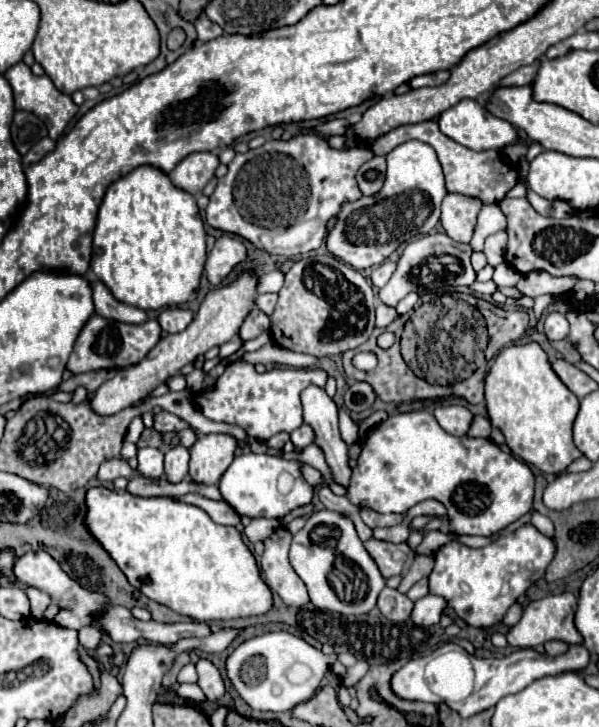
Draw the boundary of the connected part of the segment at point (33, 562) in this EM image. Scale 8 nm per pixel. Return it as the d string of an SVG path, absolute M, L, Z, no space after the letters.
M43 550L39 552L27 552L21 558L17 558L15 566L13 566L15 578L27 586L39 588L41 592L47 592L51 598L57 600L57 604L61 606L61 612L57 614L55 622L63 628L71 628L71 630L79 630L83 626L91 624L91 614L97 614L99 610L105 608L107 598L103 598L103 594L95 594L91 590L83 590L83 586L79 586L77 582L71 582L71 578L67 578L67 574L63 574L61 566Z

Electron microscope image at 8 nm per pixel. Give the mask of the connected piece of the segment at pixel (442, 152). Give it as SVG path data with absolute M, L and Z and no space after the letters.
M427 120L427 122L419 122L419 124L405 124L405 126L397 126L393 128L389 134L379 136L377 140L363 144L361 138L355 138L357 146L365 146L367 150L371 150L375 156L385 156L389 154L395 146L407 142L407 140L421 140L433 146L433 150L437 152L437 158L443 166L443 174L445 174L445 186L447 192L457 192L457 194L465 194L471 198L479 198L483 204L499 204L507 192L521 180L519 172L515 166L507 166L501 158L499 150L483 150L483 152L475 152L469 150L461 144L457 144L455 140L451 140L449 136L445 136L435 120Z

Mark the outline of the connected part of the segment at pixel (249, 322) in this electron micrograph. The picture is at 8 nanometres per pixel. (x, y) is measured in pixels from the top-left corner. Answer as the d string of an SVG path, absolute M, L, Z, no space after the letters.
M253 308L253 310L247 314L247 318L243 320L241 328L239 328L239 338L241 338L243 342L253 340L253 338L257 338L263 330L267 330L269 324L271 324L271 322L269 322L269 316L265 316L261 310Z

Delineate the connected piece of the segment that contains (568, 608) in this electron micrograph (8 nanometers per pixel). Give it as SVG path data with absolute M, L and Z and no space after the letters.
M571 592L551 594L551 596L543 596L539 600L529 602L523 610L521 620L515 626L511 626L507 632L509 646L513 646L513 648L535 648L535 646L545 644L549 640L563 640L567 644L581 644L583 638L573 624L575 610L577 610L577 598Z

